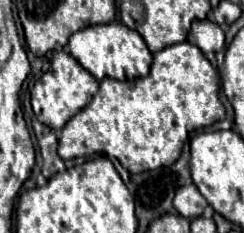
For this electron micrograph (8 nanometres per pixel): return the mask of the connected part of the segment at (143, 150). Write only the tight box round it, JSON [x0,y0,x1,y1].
[58,41,224,173]

